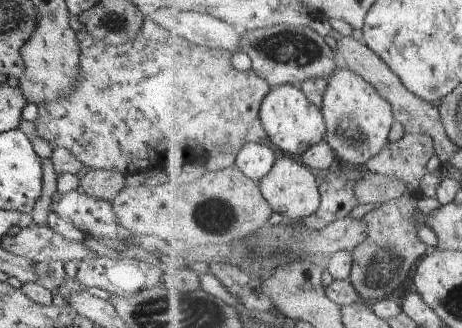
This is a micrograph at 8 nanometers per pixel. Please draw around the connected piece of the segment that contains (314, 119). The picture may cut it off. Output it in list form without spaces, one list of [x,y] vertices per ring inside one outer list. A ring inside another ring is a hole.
[[[291,84],[273,86],[260,108],[260,121],[277,148],[293,155],[302,156],[315,145],[326,140],[328,126],[324,111],[303,93],[300,87]]]

